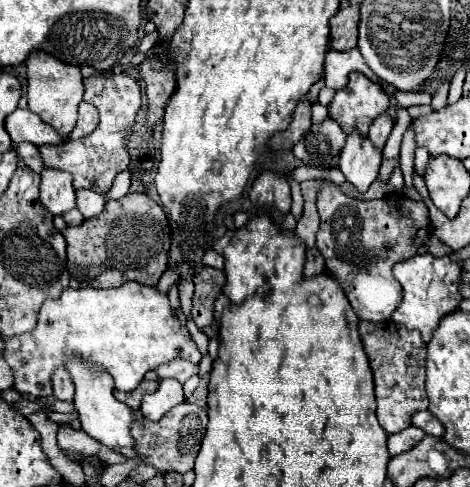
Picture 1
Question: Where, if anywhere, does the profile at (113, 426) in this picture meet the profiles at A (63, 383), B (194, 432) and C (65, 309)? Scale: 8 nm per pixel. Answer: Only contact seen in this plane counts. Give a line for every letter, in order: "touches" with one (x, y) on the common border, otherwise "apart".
A: touches (72, 382)
B: touches (132, 435)
C: touches (94, 367)

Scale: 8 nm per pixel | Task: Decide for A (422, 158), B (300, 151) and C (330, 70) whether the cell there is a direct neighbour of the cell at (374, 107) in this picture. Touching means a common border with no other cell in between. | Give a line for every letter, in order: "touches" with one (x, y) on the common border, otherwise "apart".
A: apart
B: touches (338, 124)
C: touches (363, 75)

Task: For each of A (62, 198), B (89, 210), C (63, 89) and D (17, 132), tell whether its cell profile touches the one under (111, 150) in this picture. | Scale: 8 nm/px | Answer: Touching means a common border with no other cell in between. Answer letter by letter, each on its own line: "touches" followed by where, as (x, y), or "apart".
A: touches (65, 171)
B: touches (91, 190)
C: touches (82, 89)
D: touches (51, 143)

